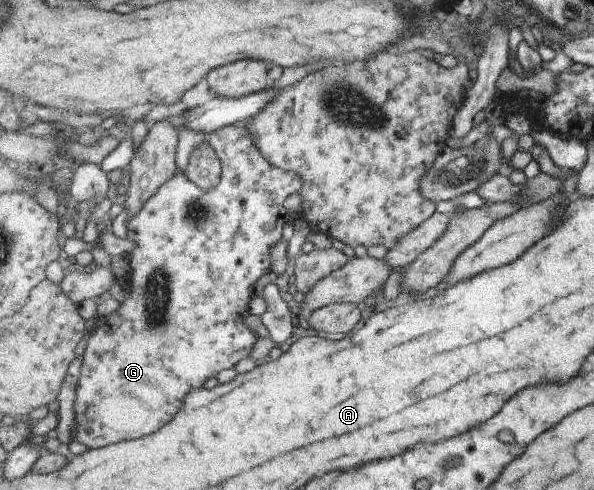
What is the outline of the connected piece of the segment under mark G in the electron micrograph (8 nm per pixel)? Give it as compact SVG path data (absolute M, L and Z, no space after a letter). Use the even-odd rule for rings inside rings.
M244 122L242 124L228 125L220 130L206 133L195 132L195 130L184 125L179 134L176 174L172 178L169 178L158 189L158 192L146 202L145 207L127 223L126 238L135 242L135 247L130 252L131 258L129 260L131 275L127 277L127 284L123 290L128 296L120 302L118 310L107 317L98 319L97 327L90 335L87 347L83 352L81 373L78 385L76 386L74 408L72 408L74 410L72 439L88 444L90 448L102 448L102 446L108 446L112 442L116 444L116 442L122 442L122 440L128 440L128 438L140 438L140 436L146 436L146 434L154 434L160 428L164 428L178 414L178 410L182 408L184 398L186 398L186 394L190 390L202 388L204 382L210 376L216 376L224 368L233 369L242 358L251 357L251 352L255 344L261 338L254 336L252 330L246 324L246 318L251 314L250 300L252 300L252 294L254 294L254 286L266 274L266 270L271 270L270 252L272 252L274 244L282 241L282 228L286 224L289 224L289 221L293 220L288 215L288 210L284 208L284 202L286 202L288 196L302 191L305 182L300 173L287 171L273 165L259 149L255 136L248 130L247 126L248 124ZM201 140L209 142L222 164L219 183L210 190L202 190L200 186L196 186L194 182L190 182L190 178L186 176L186 168L190 164L190 154L192 154L192 150L198 146Z

